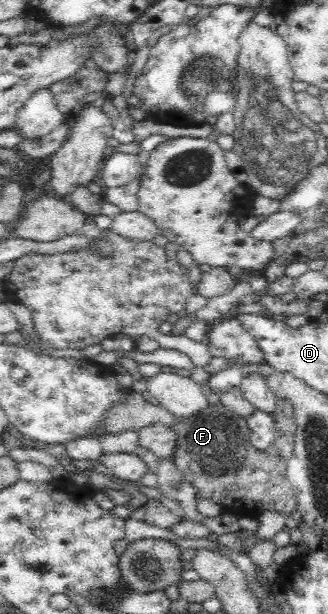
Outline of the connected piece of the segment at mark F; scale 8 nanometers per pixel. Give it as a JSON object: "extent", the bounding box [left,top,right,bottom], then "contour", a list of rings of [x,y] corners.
{"extent":[90,390,297,519],"contour":[[[130,390],[123,401],[115,403],[115,407],[107,409],[103,419],[91,429],[90,436],[100,438],[105,435],[115,435],[125,431],[139,432],[143,427],[161,423],[169,427],[176,435],[175,447],[172,453],[177,472],[183,476],[185,483],[190,483],[197,492],[197,499],[209,499],[223,508],[223,512],[234,513],[235,517],[252,517],[258,519],[263,511],[275,511],[289,514],[295,507],[295,497],[292,494],[292,484],[288,482],[287,461],[294,451],[295,431],[297,423],[295,407],[289,399],[278,399],[275,411],[272,413],[276,429],[275,439],[267,450],[259,450],[253,446],[248,437],[248,424],[245,418],[241,418],[229,407],[222,405],[207,405],[203,411],[195,413],[191,417],[175,417],[165,407],[158,406],[148,396],[137,391]]]}

